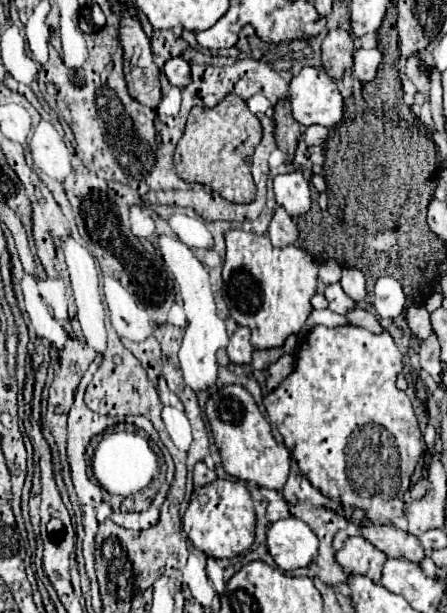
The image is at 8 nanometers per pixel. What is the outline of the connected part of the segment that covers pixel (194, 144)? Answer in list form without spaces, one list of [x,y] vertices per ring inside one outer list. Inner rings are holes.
[[[236,94],[224,96],[214,108],[194,106],[184,136],[180,138],[174,154],[176,174],[186,182],[200,182],[210,186],[222,198],[234,204],[252,202],[256,186],[250,174],[250,158],[262,140],[260,120],[248,110],[246,102]]]

